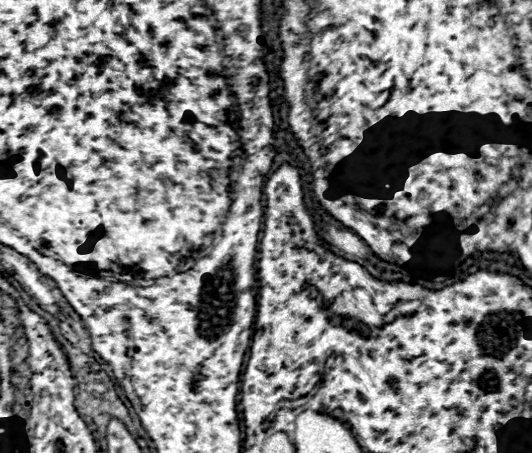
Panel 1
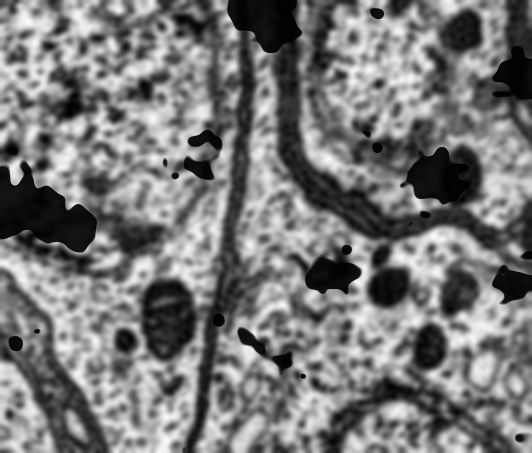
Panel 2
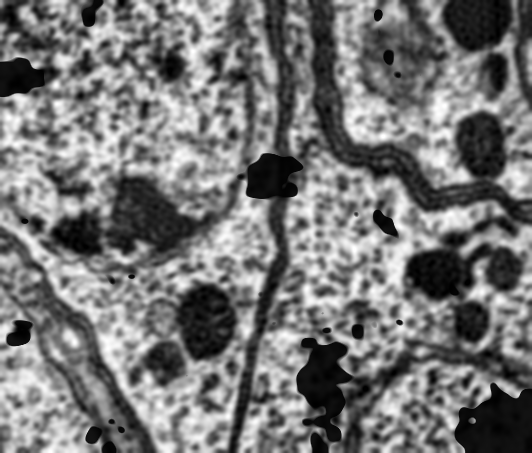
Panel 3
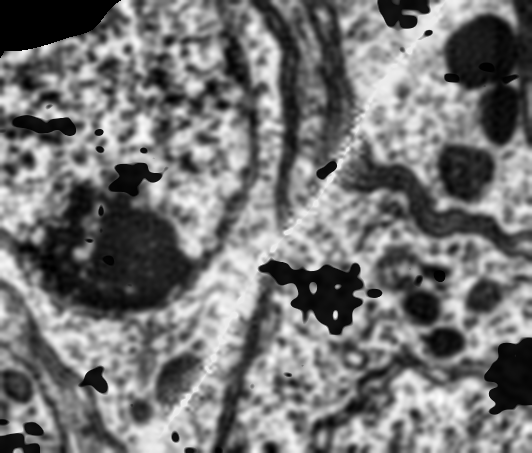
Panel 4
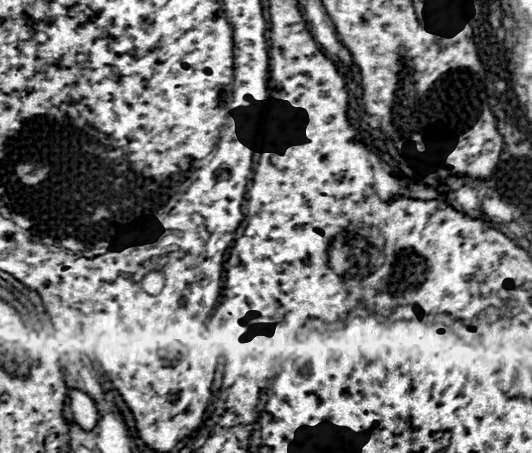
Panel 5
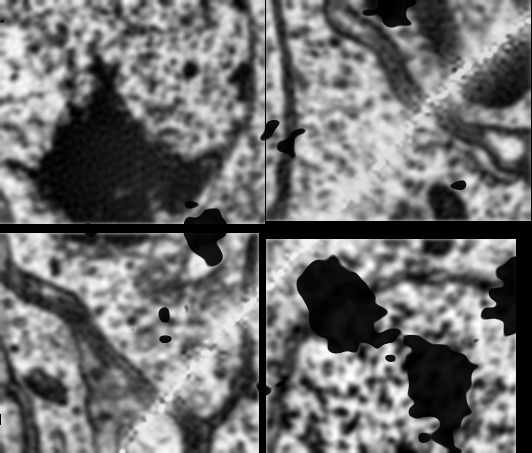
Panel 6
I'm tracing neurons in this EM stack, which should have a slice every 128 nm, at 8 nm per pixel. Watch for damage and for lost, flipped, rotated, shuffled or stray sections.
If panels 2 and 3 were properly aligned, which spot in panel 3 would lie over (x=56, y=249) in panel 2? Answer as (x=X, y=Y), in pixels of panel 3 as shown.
(x=92, y=251)

